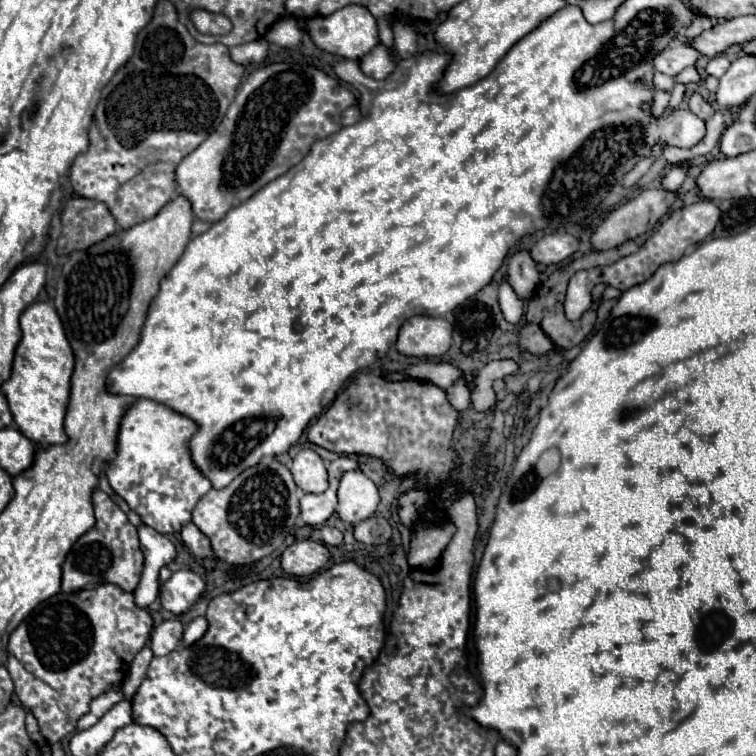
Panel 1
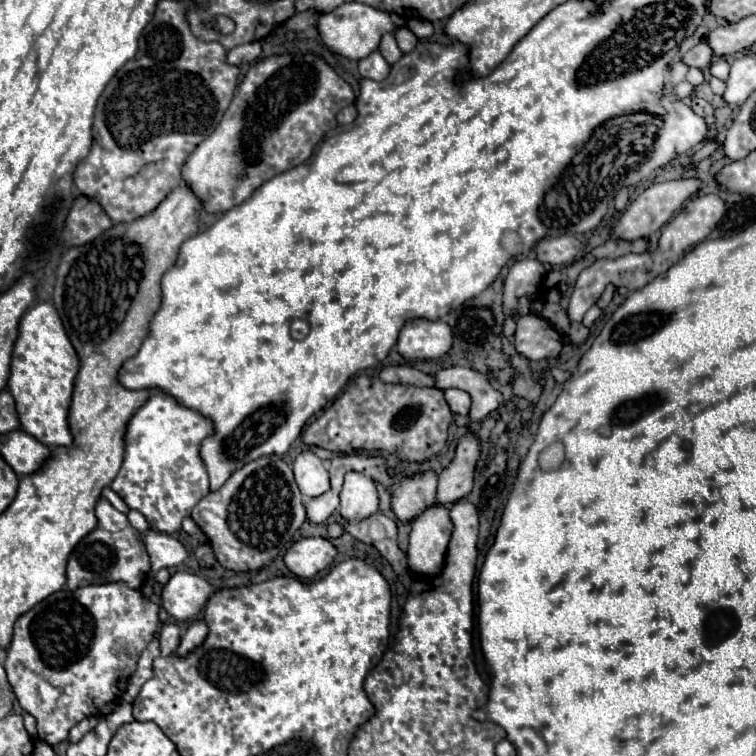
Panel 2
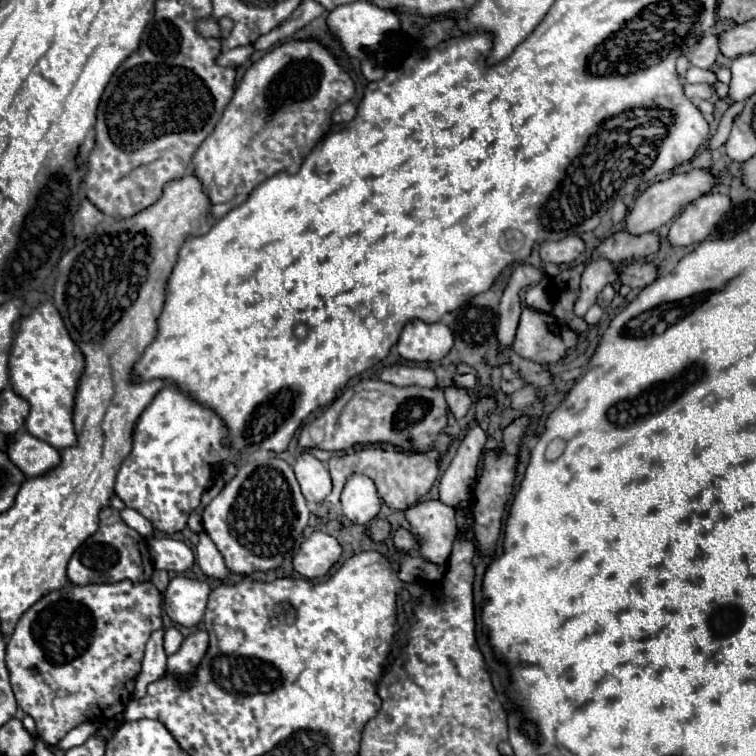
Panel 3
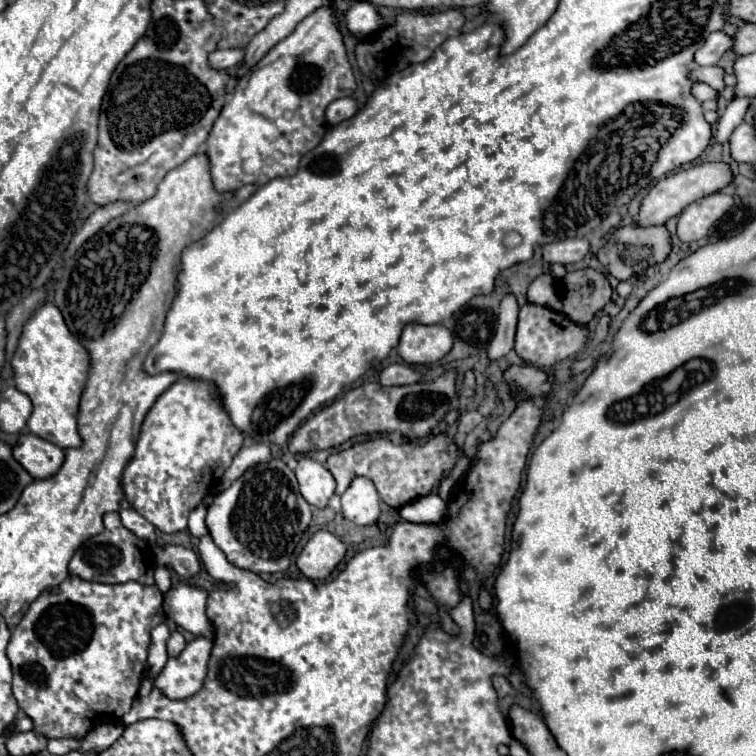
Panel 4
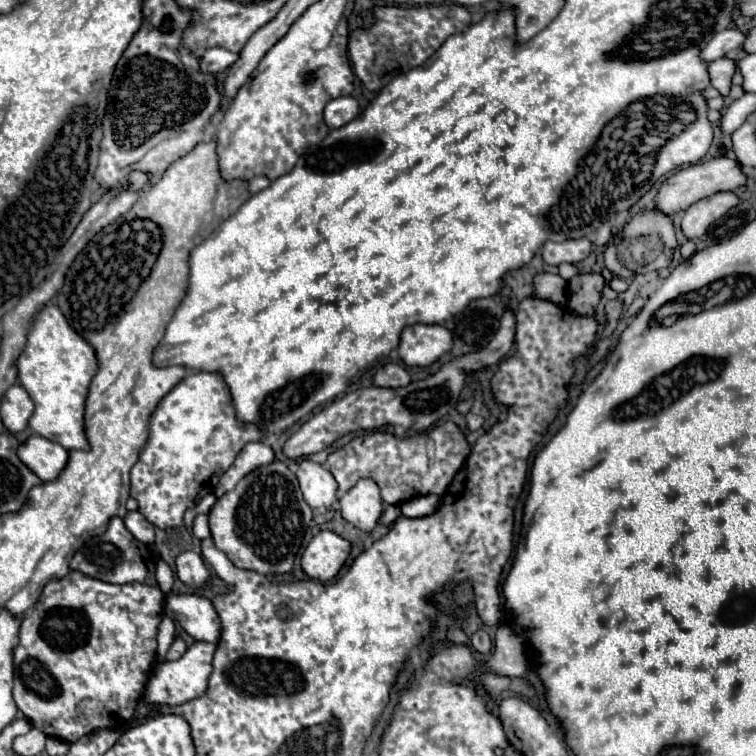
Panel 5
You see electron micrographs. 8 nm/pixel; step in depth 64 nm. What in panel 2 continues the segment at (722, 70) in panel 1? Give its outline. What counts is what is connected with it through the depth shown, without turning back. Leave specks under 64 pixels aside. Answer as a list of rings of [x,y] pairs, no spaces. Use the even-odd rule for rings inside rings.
[[[716,58],[712,62],[712,66],[710,66],[710,72],[712,72],[712,76],[716,76],[716,78],[726,82],[728,80],[728,62],[724,58]]]

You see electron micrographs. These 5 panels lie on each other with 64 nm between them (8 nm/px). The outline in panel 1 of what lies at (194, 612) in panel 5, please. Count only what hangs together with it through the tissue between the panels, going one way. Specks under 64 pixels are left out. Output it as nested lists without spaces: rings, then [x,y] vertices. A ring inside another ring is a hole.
[[[178,570],[160,586],[160,602],[168,612],[180,616],[186,614],[194,602],[204,596],[204,592],[206,582],[202,576],[194,574],[192,570]]]

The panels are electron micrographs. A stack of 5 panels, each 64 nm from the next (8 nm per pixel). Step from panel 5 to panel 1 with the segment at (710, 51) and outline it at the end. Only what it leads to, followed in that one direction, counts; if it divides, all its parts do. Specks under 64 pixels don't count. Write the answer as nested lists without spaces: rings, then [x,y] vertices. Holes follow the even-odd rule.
[[[674,44],[670,48],[666,48],[664,52],[656,54],[656,70],[668,76],[676,76],[680,70],[684,70],[686,66],[694,66],[696,60],[700,60],[700,52],[688,44]]]

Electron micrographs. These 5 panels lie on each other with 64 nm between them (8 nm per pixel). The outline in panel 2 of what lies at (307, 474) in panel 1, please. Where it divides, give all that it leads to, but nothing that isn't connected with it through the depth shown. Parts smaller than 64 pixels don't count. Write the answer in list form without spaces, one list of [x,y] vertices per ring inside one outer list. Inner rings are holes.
[[[304,450],[302,454],[296,456],[294,478],[296,478],[296,484],[300,486],[300,492],[304,498],[322,496],[330,488],[328,470],[324,468],[322,460],[310,450]]]

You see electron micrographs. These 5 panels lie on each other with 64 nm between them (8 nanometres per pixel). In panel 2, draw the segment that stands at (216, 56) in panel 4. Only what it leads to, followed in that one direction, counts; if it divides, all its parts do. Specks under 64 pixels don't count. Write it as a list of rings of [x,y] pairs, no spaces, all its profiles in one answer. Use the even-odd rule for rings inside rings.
[[[250,42],[250,44],[242,44],[242,46],[228,50],[226,60],[234,66],[240,66],[240,64],[246,64],[246,62],[254,62],[260,56],[260,52],[262,52],[260,42]]]

